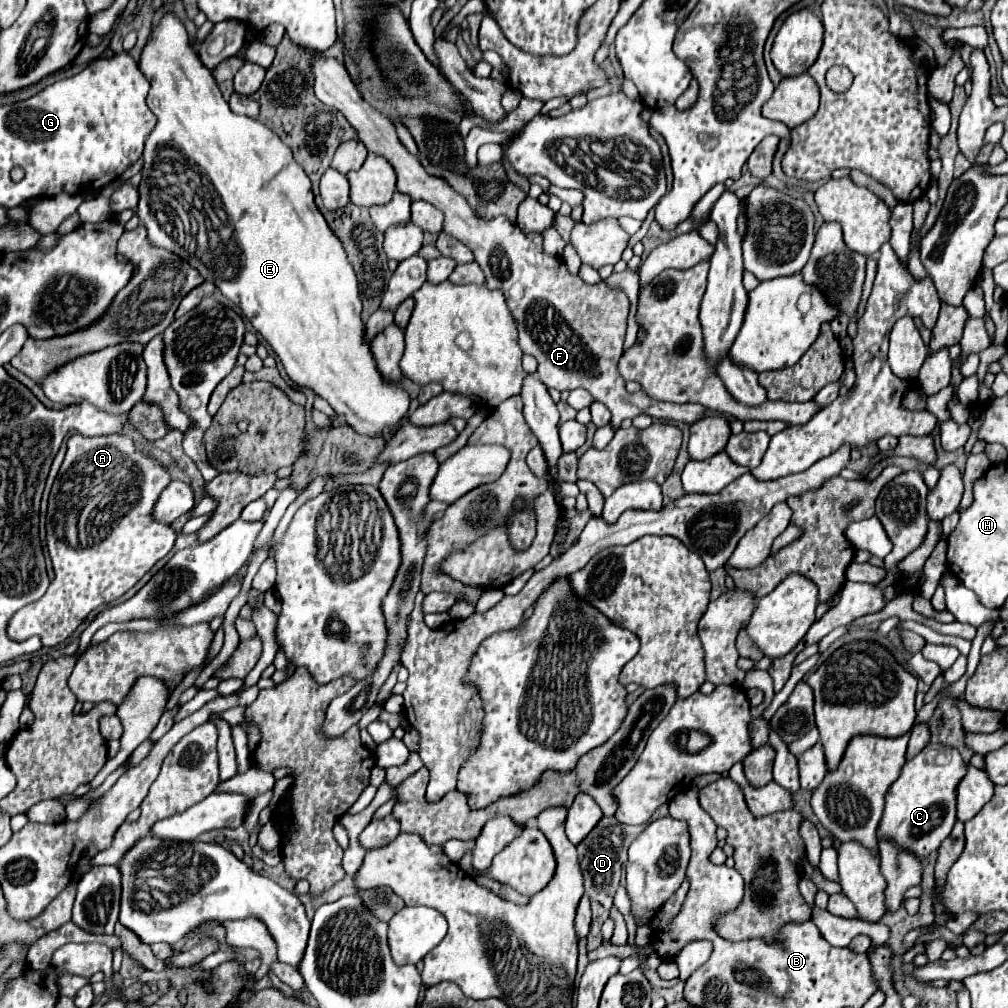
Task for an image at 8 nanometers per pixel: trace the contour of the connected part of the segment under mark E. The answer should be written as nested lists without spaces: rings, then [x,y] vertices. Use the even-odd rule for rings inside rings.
[[[166,10],[160,18],[160,22],[152,28],[146,46],[142,48],[140,54],[140,62],[138,62],[142,74],[148,78],[150,82],[150,92],[148,92],[148,108],[158,116],[158,122],[154,126],[154,130],[150,132],[146,146],[144,146],[144,166],[142,166],[142,182],[138,186],[140,190],[140,202],[138,202],[138,218],[140,222],[146,226],[148,230],[148,242],[156,248],[164,248],[172,254],[178,254],[182,260],[186,260],[188,264],[192,264],[192,268],[196,268],[200,272],[200,276],[204,280],[212,280],[216,284],[216,288],[236,306],[242,308],[244,316],[252,322],[252,326],[264,336],[264,340],[274,348],[274,352],[278,354],[282,366],[286,368],[288,376],[292,382],[296,382],[298,386],[308,386],[314,390],[314,394],[318,394],[320,398],[328,400],[328,404],[336,410],[336,414],[344,416],[344,420],[360,434],[368,434],[368,436],[376,436],[382,434],[384,428],[396,428],[408,412],[408,404],[410,398],[408,394],[396,386],[396,384],[388,384],[382,380],[380,372],[376,370],[372,352],[368,348],[368,344],[364,344],[364,324],[360,320],[360,312],[362,312],[362,300],[360,300],[360,292],[358,292],[358,280],[356,274],[346,258],[346,252],[342,248],[342,242],[338,236],[332,234],[332,230],[328,228],[324,216],[320,214],[320,210],[314,204],[314,194],[310,188],[310,178],[306,176],[306,172],[298,166],[298,162],[292,158],[292,150],[262,122],[248,118],[248,116],[236,116],[230,108],[228,102],[222,98],[222,92],[212,76],[212,70],[208,70],[198,52],[194,50],[194,46],[190,44],[188,32],[182,24],[182,20],[172,12]],[[218,256],[232,256],[232,262],[218,262]]]

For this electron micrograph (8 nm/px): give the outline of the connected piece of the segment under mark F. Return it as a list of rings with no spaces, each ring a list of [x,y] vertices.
[[[316,60],[314,76],[316,98],[340,110],[356,128],[360,142],[364,142],[370,152],[384,156],[392,164],[398,176],[398,190],[412,196],[412,200],[422,198],[440,208],[444,212],[442,230],[474,252],[474,258],[486,276],[486,288],[504,292],[506,304],[518,326],[518,344],[524,354],[538,360],[536,374],[548,388],[556,388],[560,392],[574,388],[588,390],[612,412],[612,422],[616,424],[614,430],[620,428],[624,418],[634,418],[638,414],[650,414],[658,420],[682,420],[686,424],[704,418],[706,408],[700,404],[654,402],[646,394],[626,392],[624,380],[620,380],[616,368],[630,314],[630,300],[624,292],[608,288],[604,282],[588,286],[582,278],[572,276],[562,258],[544,254],[540,234],[524,234],[504,216],[488,222],[474,216],[472,208],[458,192],[454,192],[442,178],[424,172],[420,160],[400,144],[394,124],[362,100],[348,70],[338,60]]]

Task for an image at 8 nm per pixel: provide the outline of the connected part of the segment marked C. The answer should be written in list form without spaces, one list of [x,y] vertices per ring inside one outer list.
[[[928,744],[920,754],[904,764],[898,780],[888,788],[876,838],[896,842],[906,852],[914,852],[920,860],[938,850],[956,822],[956,784],[964,774],[966,764],[956,748],[946,744]]]

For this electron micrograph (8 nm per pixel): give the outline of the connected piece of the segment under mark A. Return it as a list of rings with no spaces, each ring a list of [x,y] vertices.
[[[70,436],[46,514],[46,542],[56,576],[44,598],[20,608],[12,616],[8,636],[12,640],[40,636],[44,646],[56,646],[92,610],[120,598],[164,558],[174,546],[176,532],[166,524],[154,522],[150,514],[168,482],[168,470],[138,452],[128,436]]]

